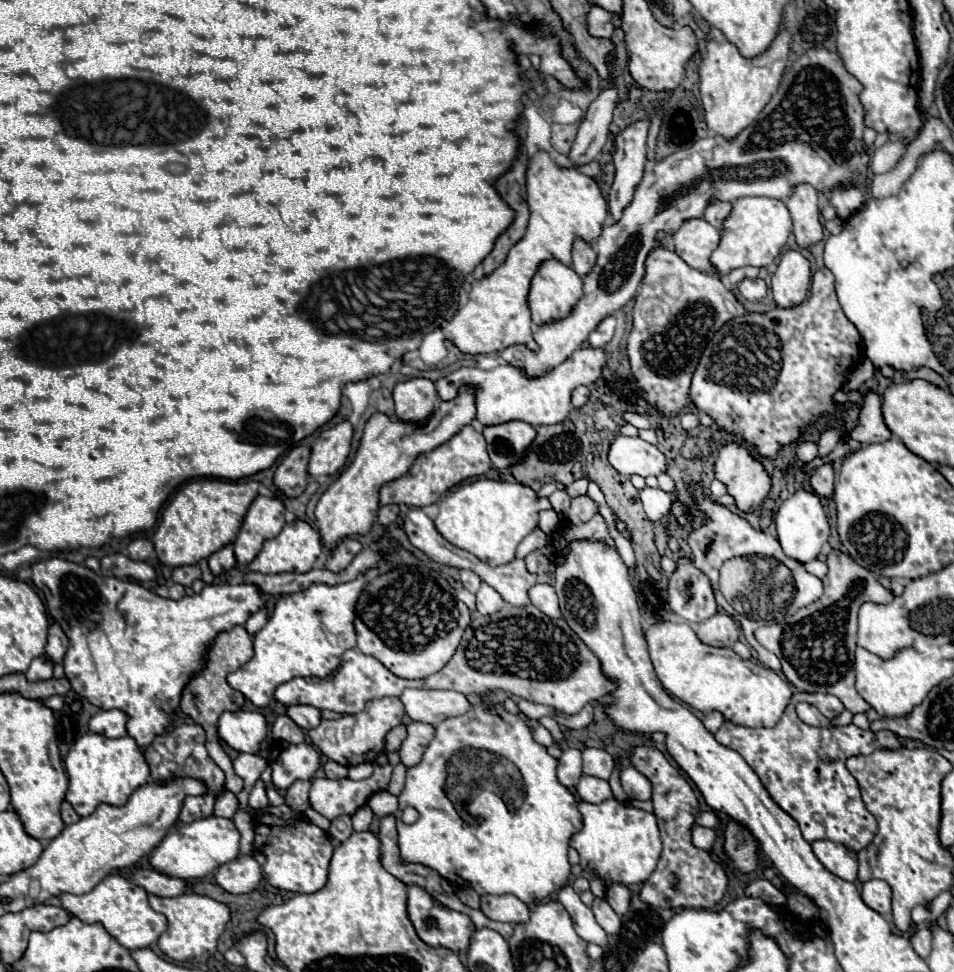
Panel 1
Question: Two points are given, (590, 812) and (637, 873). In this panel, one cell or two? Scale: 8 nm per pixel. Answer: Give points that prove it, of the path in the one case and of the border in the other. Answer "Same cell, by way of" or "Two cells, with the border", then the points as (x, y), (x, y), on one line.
Same cell, by way of (610, 832)

